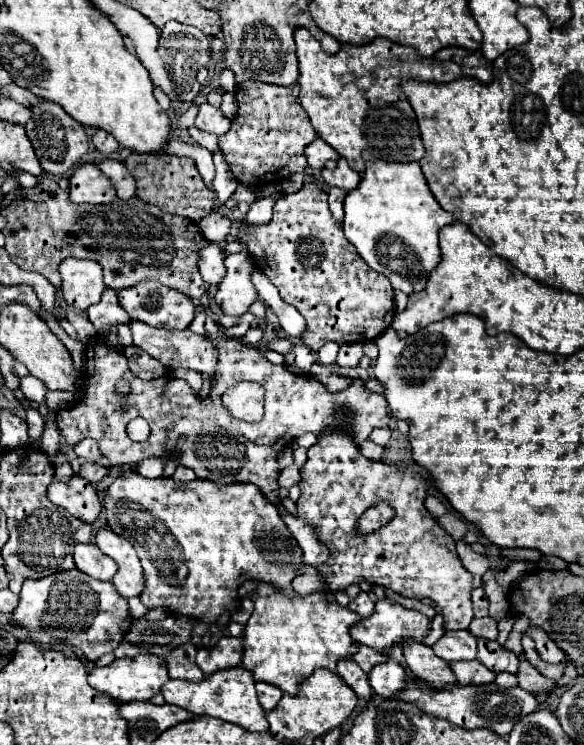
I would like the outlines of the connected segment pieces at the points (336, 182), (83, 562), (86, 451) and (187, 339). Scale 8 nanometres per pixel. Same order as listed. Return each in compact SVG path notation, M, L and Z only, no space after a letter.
M344 158L338 160L338 164L336 164L334 170L324 168L324 170L322 170L322 178L324 178L324 182L326 182L328 186L336 186L336 188L342 188L342 190L346 190L346 192L354 190L354 188L358 186L358 182L360 182L360 174L354 172Z
M92 542L90 544L76 544L74 548L74 562L76 568L90 578L96 580L110 580L116 574L116 562L100 552Z
M86 438L84 442L78 442L78 444L74 446L74 452L76 452L82 460L86 460L86 462L98 462L98 460L102 458L96 442L92 442L90 438Z
M136 320L130 322L130 330L134 336L134 346L148 352L152 358L162 362L166 368L196 370L208 378L210 386L214 386L214 370L216 370L218 350L206 336L198 336L190 328L186 328L186 330L162 330L162 328L154 328L154 326L148 326L144 322L136 322Z

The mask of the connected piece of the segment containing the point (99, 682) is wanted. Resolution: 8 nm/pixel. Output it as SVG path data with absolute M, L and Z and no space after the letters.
M138 654L134 658L116 658L110 666L104 668L94 668L88 676L88 684L102 692L108 694L110 698L118 702L134 702L134 700L150 700L156 696L162 688L164 682L168 682L168 668L164 666L164 658L154 656L154 654Z

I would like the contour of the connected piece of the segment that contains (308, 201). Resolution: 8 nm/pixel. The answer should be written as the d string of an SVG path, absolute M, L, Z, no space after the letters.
M304 184L298 192L282 196L274 206L270 224L242 224L238 228L238 240L246 244L248 254L252 254L254 266L264 272L278 288L280 298L292 304L304 316L308 324L304 342L310 350L320 350L324 342L330 340L338 344L368 342L390 328L394 316L394 298L390 296L392 288L388 278L366 266L360 254L356 254L356 248L344 238L342 222L334 220L328 210L328 194L316 184Z

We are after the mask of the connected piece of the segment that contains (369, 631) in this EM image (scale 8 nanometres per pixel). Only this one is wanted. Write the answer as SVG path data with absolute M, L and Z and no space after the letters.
M388 598L376 600L376 608L368 618L362 618L352 626L350 636L378 652L388 652L400 638L414 638L420 642L430 630L430 620L418 610L400 606Z

